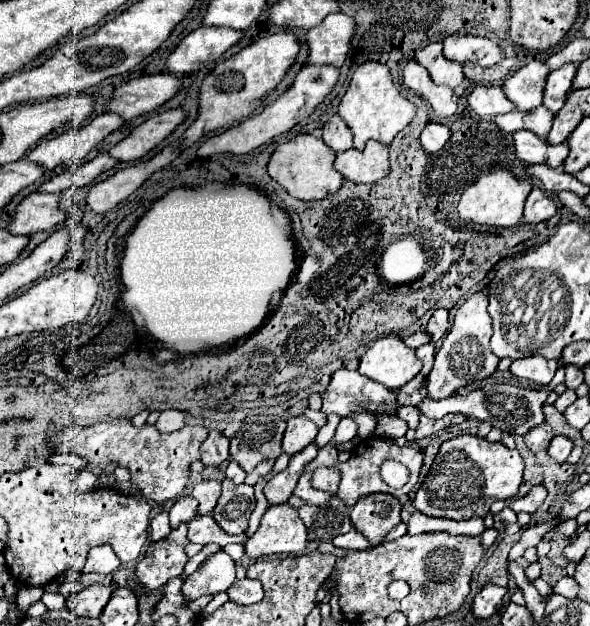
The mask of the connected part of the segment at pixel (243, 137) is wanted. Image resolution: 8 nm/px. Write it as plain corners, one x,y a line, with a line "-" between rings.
308,64
308,66
304,66
300,70
300,74
296,76
294,84
274,104
270,104
268,108
264,108
260,114
256,114
256,116
240,122
238,126
228,128
226,132
222,132
218,136
208,138
198,148
198,156
200,158
210,158
210,156
216,156
216,154
236,154
236,156
250,154
252,150
264,146
272,138
290,132
298,122
302,122
304,118
308,118
316,110
316,106
334,90
334,86
338,82
338,76
340,76
340,70
336,66
332,66
332,64
322,64
322,66

